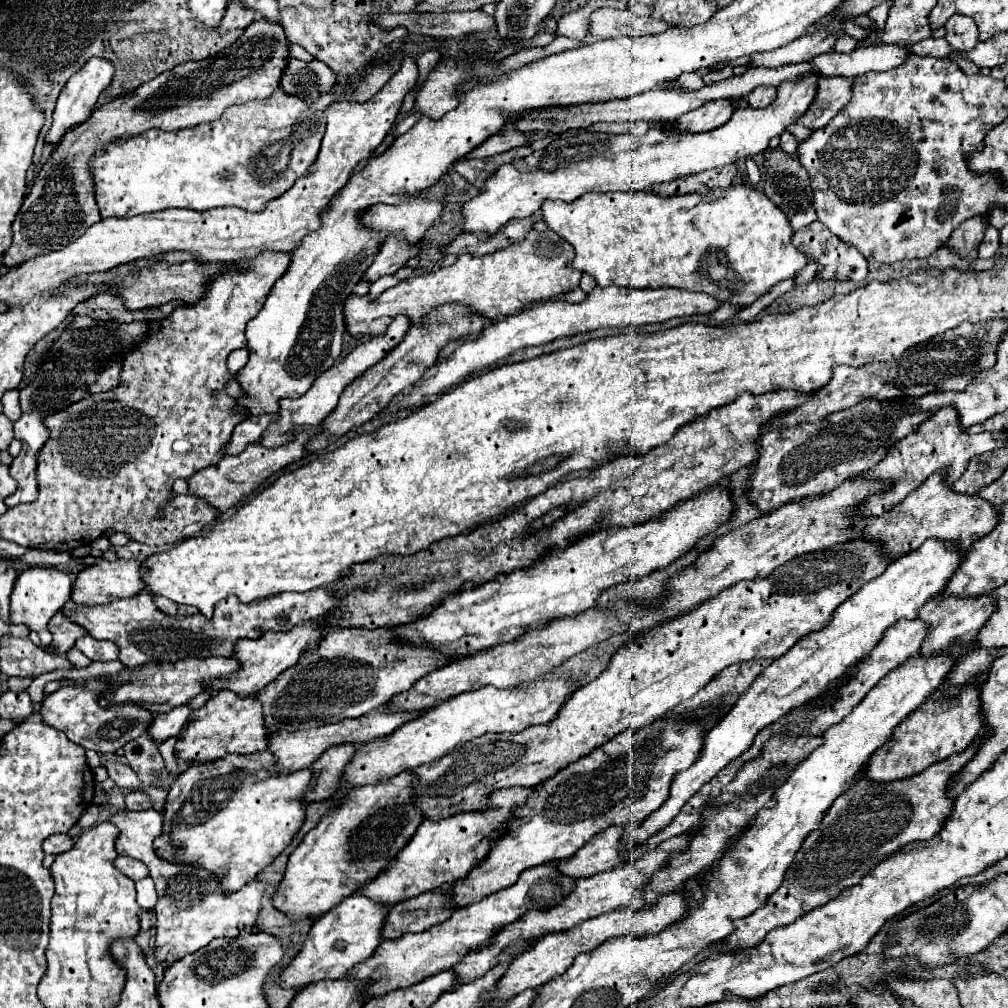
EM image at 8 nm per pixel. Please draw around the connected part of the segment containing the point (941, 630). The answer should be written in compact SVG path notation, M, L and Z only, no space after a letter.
M936 594L928 604L924 604L924 608L920 608L918 618L926 620L930 624L928 636L922 644L922 654L930 654L930 652L940 652L950 648L952 644L958 646L968 646L972 640L976 640L980 628L988 622L988 618L992 616L992 612L996 612L996 604L994 604L994 596L992 594L982 594L982 596L950 596L950 594Z

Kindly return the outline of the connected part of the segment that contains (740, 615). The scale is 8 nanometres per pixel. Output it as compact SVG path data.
M856 538L856 540L848 540L844 544L834 544L832 548L822 548L820 552L806 552L804 556L796 556L796 560L788 560L788 564L782 564L780 568L776 568L776 572L772 572L772 576L766 576L764 580L744 580L740 584L734 584L732 588L726 588L722 590L718 596L702 602L698 608L694 608L692 612L688 614L682 614L682 618L676 618L676 620L670 620L662 626L656 626L648 636L644 638L636 638L636 642L632 642L630 646L624 646L620 648L608 668L600 674L598 680L582 686L580 690L576 690L572 694L572 700L568 700L568 704L564 704L564 708L560 708L560 716L556 716L556 720L548 722L548 724L540 724L540 726L530 726L522 732L516 732L516 734L484 734L480 738L474 738L470 742L466 742L464 746L460 746L456 752L450 752L434 762L430 762L428 766L418 766L414 768L414 776L416 776L416 808L420 808L424 812L424 818L428 820L442 820L442 818L448 818L448 816L454 816L456 812L470 812L470 810L480 810L480 808L488 808L488 792L496 792L500 788L514 788L514 786L520 786L520 788L534 788L538 784L542 784L544 780L550 780L556 772L560 772L560 768L566 768L568 764L572 764L574 760L578 760L580 756L586 756L588 752L592 752L594 748L598 748L600 744L606 744L608 740L612 740L616 734L624 732L624 730L638 730L642 726L648 726L652 724L652 720L658 720L662 718L668 710L672 710L676 704L692 698L698 690L702 690L720 670L724 670L726 666L730 664L736 664L736 662L744 662L744 660L752 660L752 658L780 658L784 656L802 636L810 634L810 632L816 632L820 628L824 628L830 618L832 618L832 612L846 600L850 598L856 590L860 590L868 580L880 576L884 572L884 568L890 564L892 560L888 560L888 556L880 556L880 548L876 548L876 544L872 544L872 540L862 540L862 538Z

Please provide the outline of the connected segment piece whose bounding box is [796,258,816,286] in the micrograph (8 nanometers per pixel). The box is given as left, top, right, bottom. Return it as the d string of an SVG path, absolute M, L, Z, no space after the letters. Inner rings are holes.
M808 260L808 264L804 266L804 270L796 276L796 286L800 286L800 284L804 284L806 280L810 280L812 276L816 276L816 260Z

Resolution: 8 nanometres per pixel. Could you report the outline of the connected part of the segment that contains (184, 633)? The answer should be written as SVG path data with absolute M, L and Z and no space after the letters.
M318 588L306 594L284 592L278 596L270 596L266 600L258 600L254 604L242 604L236 596L230 596L216 610L212 620L206 620L202 614L192 616L192 628L182 628L180 616L162 614L152 598L146 592L140 592L132 598L112 600L104 606L76 606L68 602L62 612L68 620L86 628L86 632L96 640L114 642L120 650L118 660L126 668L138 668L146 662L176 662L186 656L232 656L234 644L240 638L258 638L264 632L284 632L284 628L292 628L292 624L300 624L304 620L316 620L338 604L338 598L326 588Z

